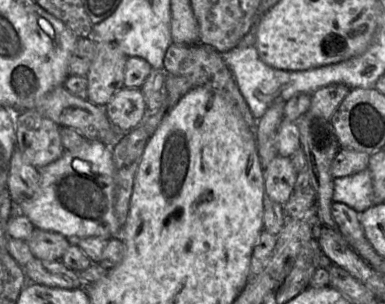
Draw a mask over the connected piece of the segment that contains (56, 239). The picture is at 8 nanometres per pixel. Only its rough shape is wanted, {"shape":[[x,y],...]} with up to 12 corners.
{"shape":[[35,228],[25,241],[35,258],[61,260],[70,240]]}

